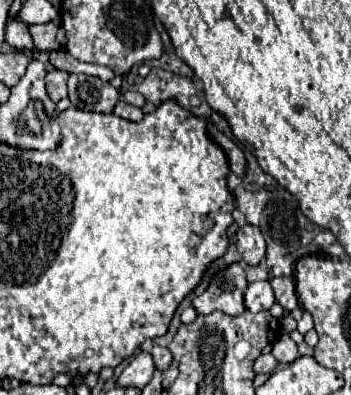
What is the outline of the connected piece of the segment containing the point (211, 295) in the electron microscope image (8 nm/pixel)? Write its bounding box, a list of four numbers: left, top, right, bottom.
[192,263,246,315]

